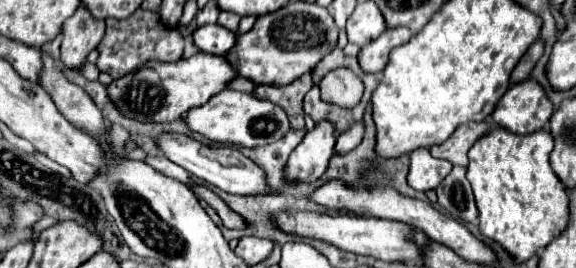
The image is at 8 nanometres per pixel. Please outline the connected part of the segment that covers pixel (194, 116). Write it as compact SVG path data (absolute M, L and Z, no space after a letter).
M223 89L221 93L213 95L205 105L189 109L185 117L181 117L189 129L201 133L203 137L225 143L225 145L241 145L241 147L261 147L273 141L279 141L289 131L289 119L285 111L269 101L261 101L251 93L239 93Z

